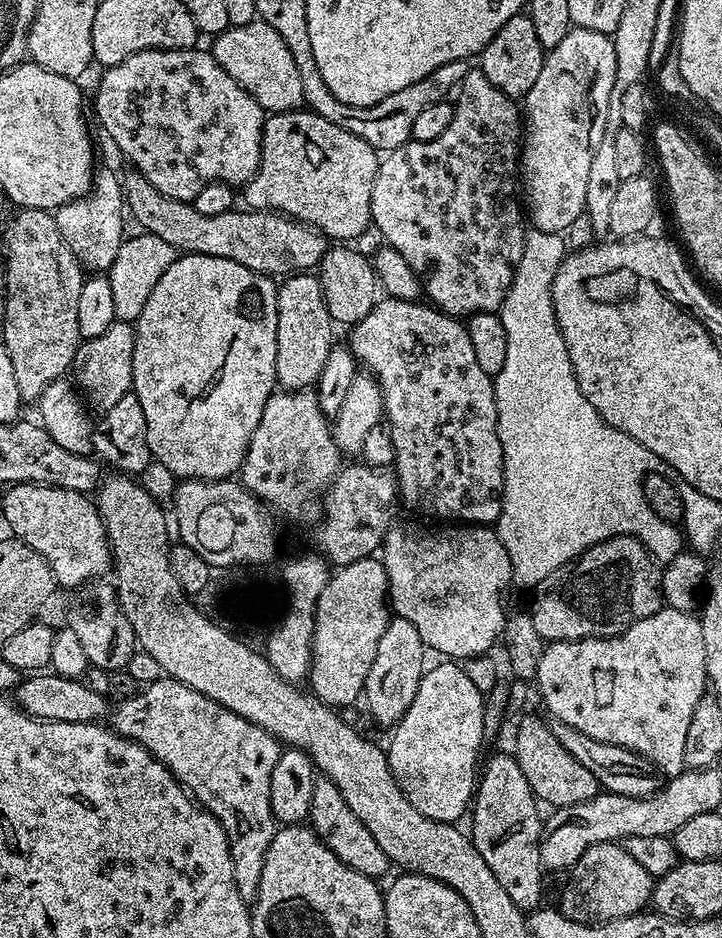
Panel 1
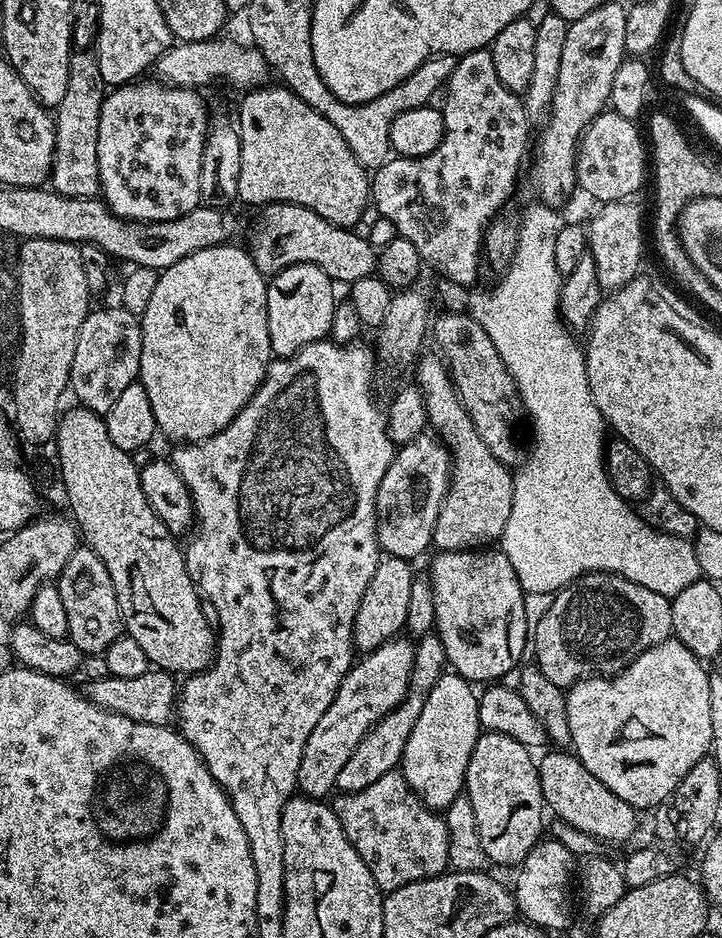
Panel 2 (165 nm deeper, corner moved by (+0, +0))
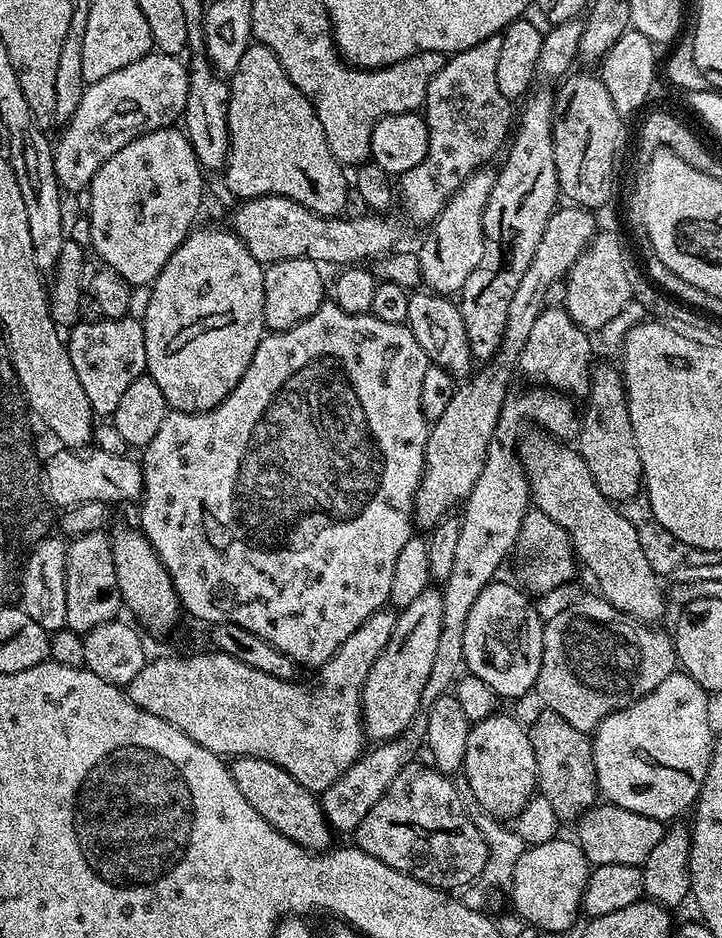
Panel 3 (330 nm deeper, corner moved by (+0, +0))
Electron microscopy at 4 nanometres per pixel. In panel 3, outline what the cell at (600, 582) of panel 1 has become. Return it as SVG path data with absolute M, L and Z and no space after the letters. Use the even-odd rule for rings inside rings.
M599 594L581 595L573 604L566 606L562 614L550 618L544 626L542 638L542 666L538 670L535 695L540 695L543 707L558 714L574 726L574 730L591 733L601 720L606 719L621 707L627 692L632 700L641 700L650 694L669 674L677 671L676 645L673 637L664 632L655 632L655 627L619 612L609 600Z

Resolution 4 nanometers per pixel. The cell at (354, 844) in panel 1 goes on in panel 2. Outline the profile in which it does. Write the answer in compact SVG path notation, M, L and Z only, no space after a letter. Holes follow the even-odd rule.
M403 772L382 774L366 790L345 792L334 800L336 817L342 822L346 838L358 850L362 862L374 874L380 891L387 894L407 883L439 876L449 867L448 827L439 811L430 809L416 797Z

